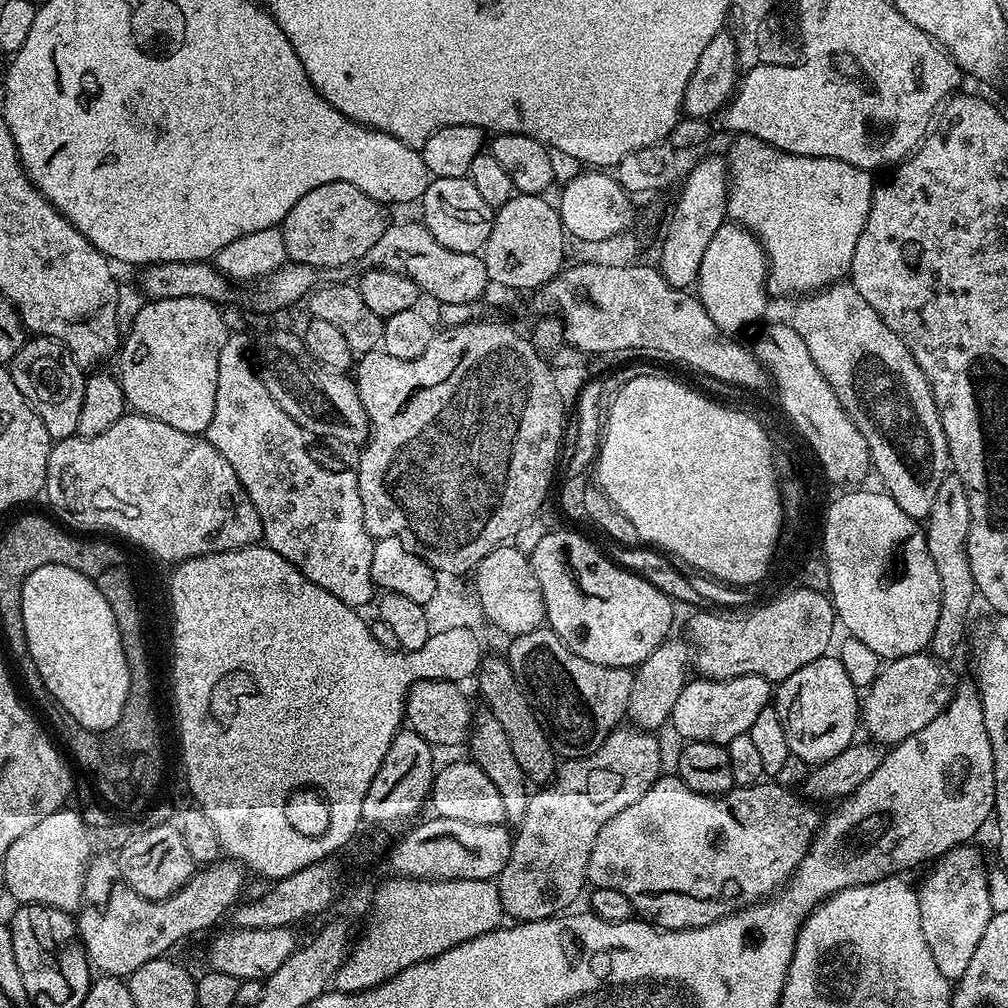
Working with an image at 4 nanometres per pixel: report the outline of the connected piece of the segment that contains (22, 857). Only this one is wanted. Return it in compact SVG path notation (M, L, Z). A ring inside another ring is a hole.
M65 806L60 811L49 814L47 818L42 818L42 822L38 822L38 826L26 830L26 834L22 834L22 838L18 838L10 846L10 850L6 850L6 854L3 857L5 860L5 880L2 884L5 889L8 888L9 894L16 899L16 902L20 904L49 904L50 907L57 908L69 914L75 913L81 907L84 899L84 875L88 873L88 865L94 859L94 851L92 852L92 840L94 844L94 836L88 825L84 823L83 815L79 811L71 812L70 809L71 807Z

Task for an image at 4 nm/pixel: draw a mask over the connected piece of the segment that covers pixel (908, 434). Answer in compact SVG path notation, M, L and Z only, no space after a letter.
M851 282L830 284L827 288L821 288L811 294L801 295L796 302L797 304L792 308L792 317L790 317L791 326L794 330L798 330L802 342L806 342L806 350L810 350L810 358L814 358L814 366L818 366L818 370L822 370L826 382L830 382L830 386L840 400L841 406L845 408L850 419L855 422L860 433L866 438L868 449L872 455L874 472L877 472L884 479L885 485L883 484L883 487L888 495L894 498L894 502L898 502L898 506L902 506L902 510L906 510L906 514L910 514L915 520L923 521L930 514L930 506L934 506L934 497L938 495L938 486L942 486L942 478L949 475L950 472L946 434L942 430L942 418L938 406L934 402L934 394L926 374L922 374L922 370L916 367L916 359L912 351L909 350L908 344L877 314L874 306L870 306L870 302L866 302L866 298L862 298L858 294L858 290Z

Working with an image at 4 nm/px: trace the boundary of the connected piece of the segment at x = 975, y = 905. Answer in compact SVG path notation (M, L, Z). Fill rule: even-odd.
M961 846L940 857L927 869L924 885L919 885L920 913L922 914L922 935L938 970L949 982L955 982L966 974L982 934L990 922L993 911L988 889L989 869L984 869L984 860L973 846Z

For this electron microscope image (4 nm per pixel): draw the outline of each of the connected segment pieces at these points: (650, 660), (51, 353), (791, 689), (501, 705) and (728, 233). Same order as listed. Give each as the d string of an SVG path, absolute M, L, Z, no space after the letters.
M683 639L680 640L663 640L642 663L636 665L633 671L626 716L635 727L643 731L655 733L656 728L671 721L674 702L678 702L678 694L682 694L689 679L690 648Z
M33 335L25 339L18 354L14 354L10 361L10 371L18 390L22 390L28 405L35 410L38 418L42 418L42 426L46 426L46 434L50 434L53 441L77 435L86 372L63 344L49 336Z
M829 654L826 656L819 656L814 662L810 662L806 666L802 666L802 670L794 670L794 674L790 674L790 678L779 681L778 687L774 692L774 707L776 713L780 716L780 721L782 726L786 730L786 742L788 743L788 751L793 757L796 756L800 760L809 760L809 765L815 766L817 764L823 764L825 760L834 758L838 754L842 754L848 749L848 747L853 744L857 739L856 736L856 724L858 728L858 721L862 716L862 704L858 699L856 700L856 695L858 695L858 689L854 682L850 682L850 674L846 674L846 670L842 670L842 662L835 655Z
M485 655L478 669L479 678L480 692L488 703L485 704L487 711L491 712L494 718L498 718L502 730L506 730L506 738L510 742L514 758L518 758L518 766L522 766L525 776L533 785L547 785L556 775L558 767L556 750L541 717L532 707L524 688L516 681L507 659L503 655Z
M726 222L710 238L706 254L702 254L700 276L695 287L700 288L698 298L710 314L712 321L725 334L740 334L747 324L760 320L768 308L769 262L759 239L745 227L736 222Z

